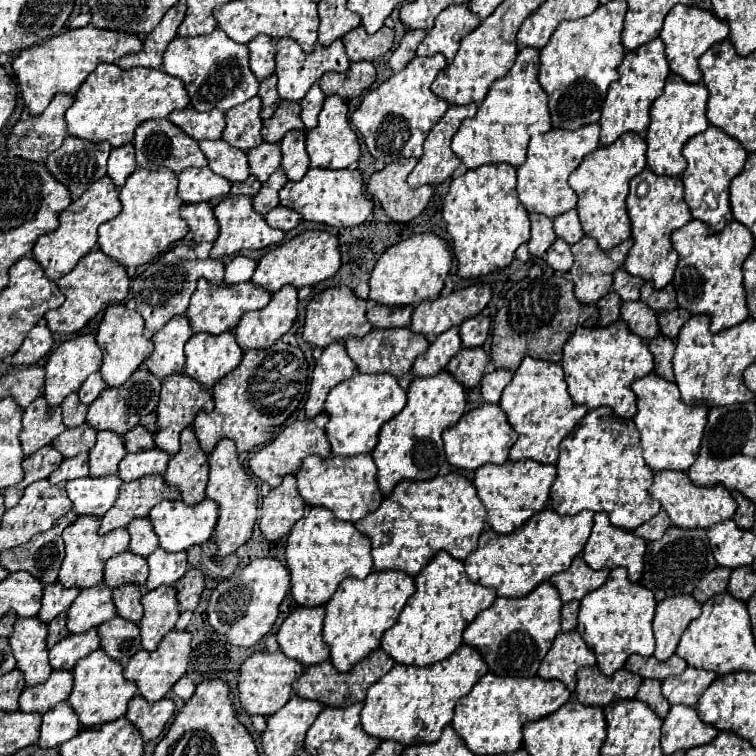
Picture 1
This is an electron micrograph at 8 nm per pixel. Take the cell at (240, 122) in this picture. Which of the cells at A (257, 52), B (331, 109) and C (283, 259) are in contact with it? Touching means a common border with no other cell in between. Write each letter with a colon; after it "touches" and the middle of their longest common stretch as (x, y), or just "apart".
A: apart
B: apart
C: apart

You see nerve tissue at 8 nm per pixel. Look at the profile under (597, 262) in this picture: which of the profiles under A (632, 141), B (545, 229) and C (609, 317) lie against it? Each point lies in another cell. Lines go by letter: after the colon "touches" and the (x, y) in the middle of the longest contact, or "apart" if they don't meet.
A: touches (604, 248)
B: apart
C: touches (603, 296)

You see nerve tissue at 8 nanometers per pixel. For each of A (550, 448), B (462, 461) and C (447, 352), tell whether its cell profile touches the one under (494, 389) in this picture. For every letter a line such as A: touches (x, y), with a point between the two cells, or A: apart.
A: touches (505, 386)
B: touches (490, 402)
C: apart

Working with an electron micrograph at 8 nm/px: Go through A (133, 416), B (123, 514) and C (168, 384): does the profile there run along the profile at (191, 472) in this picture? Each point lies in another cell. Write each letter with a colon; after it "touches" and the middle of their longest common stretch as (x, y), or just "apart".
A: apart
B: touches (172, 485)
C: touches (180, 438)

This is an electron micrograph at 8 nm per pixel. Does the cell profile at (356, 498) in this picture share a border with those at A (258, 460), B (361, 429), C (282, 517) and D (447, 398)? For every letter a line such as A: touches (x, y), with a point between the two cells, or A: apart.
A: touches (311, 454)
B: touches (350, 455)
C: touches (299, 492)
D: touches (375, 466)

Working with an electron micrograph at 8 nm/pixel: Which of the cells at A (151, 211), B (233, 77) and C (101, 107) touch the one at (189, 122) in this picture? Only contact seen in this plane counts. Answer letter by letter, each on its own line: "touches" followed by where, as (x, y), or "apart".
A: apart
B: touches (205, 111)
C: touches (177, 109)

